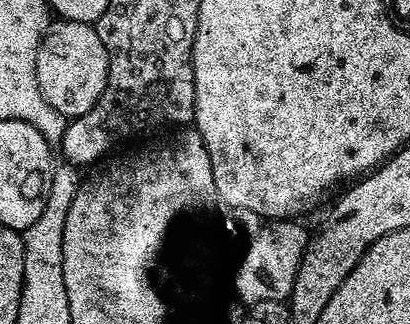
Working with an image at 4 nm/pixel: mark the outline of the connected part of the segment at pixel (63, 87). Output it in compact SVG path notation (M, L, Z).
M56 20L46 28L36 51L36 80L53 109L66 119L85 116L102 95L109 76L109 54L94 24Z

